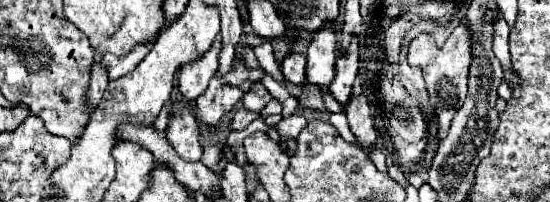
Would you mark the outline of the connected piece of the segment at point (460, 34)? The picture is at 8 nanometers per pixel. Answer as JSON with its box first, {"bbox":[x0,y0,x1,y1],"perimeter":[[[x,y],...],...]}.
{"bbox":[408,24,472,138],"perimeter":[[[460,24],[442,46],[436,46],[432,36],[420,34],[412,40],[408,48],[408,64],[420,66],[424,72],[424,80],[426,80],[428,94],[430,94],[430,104],[434,106],[438,120],[440,120],[440,130],[438,130],[440,138],[446,136],[452,116],[456,114],[456,110],[462,106],[466,98],[470,62],[472,62],[472,40],[470,40],[470,30],[466,24]]]}

